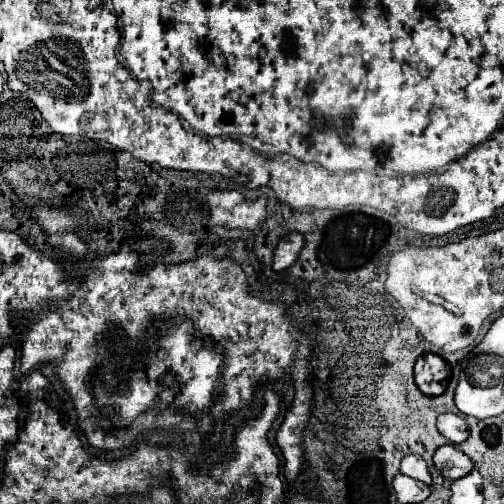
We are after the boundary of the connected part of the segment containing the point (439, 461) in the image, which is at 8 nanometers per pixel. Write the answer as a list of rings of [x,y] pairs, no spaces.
[[[442,445],[434,453],[434,465],[446,479],[460,479],[474,469],[474,463],[454,445]]]

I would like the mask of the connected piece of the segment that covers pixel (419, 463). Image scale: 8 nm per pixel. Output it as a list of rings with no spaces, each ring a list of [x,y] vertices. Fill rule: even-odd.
[[[406,455],[406,457],[402,459],[400,473],[408,475],[408,477],[412,477],[412,479],[418,479],[418,481],[422,481],[422,483],[426,483],[426,485],[432,483],[430,473],[428,473],[428,467],[426,467],[426,463],[424,463],[424,459],[422,459],[420,455]]]

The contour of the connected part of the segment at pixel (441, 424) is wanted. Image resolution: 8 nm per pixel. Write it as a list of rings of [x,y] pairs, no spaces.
[[[444,413],[438,417],[438,431],[454,445],[468,439],[468,425],[464,417],[454,415],[454,413]]]

